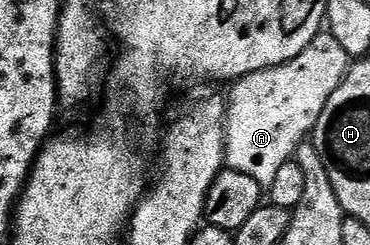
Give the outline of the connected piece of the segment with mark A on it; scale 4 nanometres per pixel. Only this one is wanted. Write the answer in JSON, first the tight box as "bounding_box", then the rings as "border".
{"bounding_box":[225,29,353,189],"border":[[[324,29],[319,32],[317,37],[313,37],[313,41],[301,53],[297,53],[297,57],[293,57],[289,61],[285,61],[276,67],[269,69],[261,69],[257,73],[249,73],[243,79],[235,80],[230,88],[231,99],[226,100],[227,105],[227,157],[225,160],[226,166],[237,173],[245,173],[248,177],[253,177],[253,181],[257,181],[264,189],[270,188],[271,182],[275,174],[281,170],[281,165],[292,162],[295,157],[295,151],[303,142],[314,132],[317,121],[321,117],[321,109],[325,109],[325,105],[329,101],[329,97],[333,97],[335,90],[343,84],[343,79],[347,76],[347,69],[353,62],[352,56],[347,55],[345,49],[341,47],[341,41],[337,41],[337,37],[331,35],[330,30]]]}

